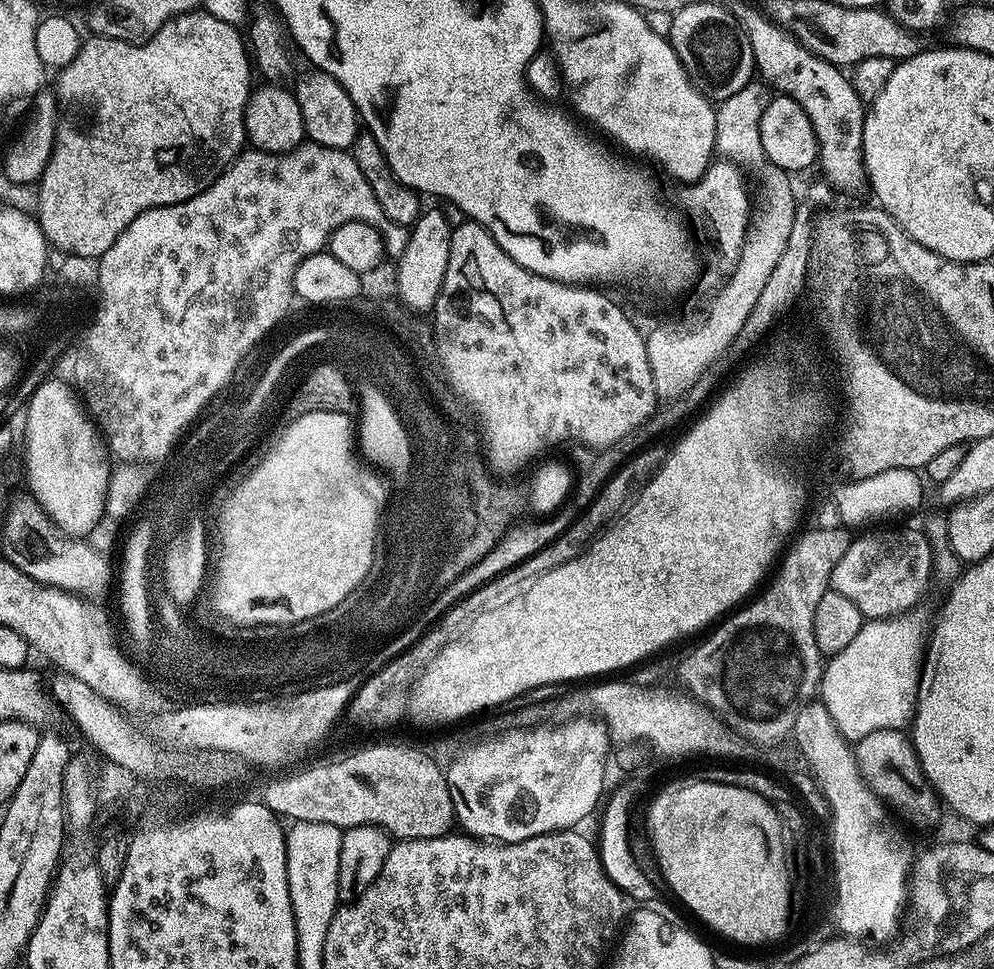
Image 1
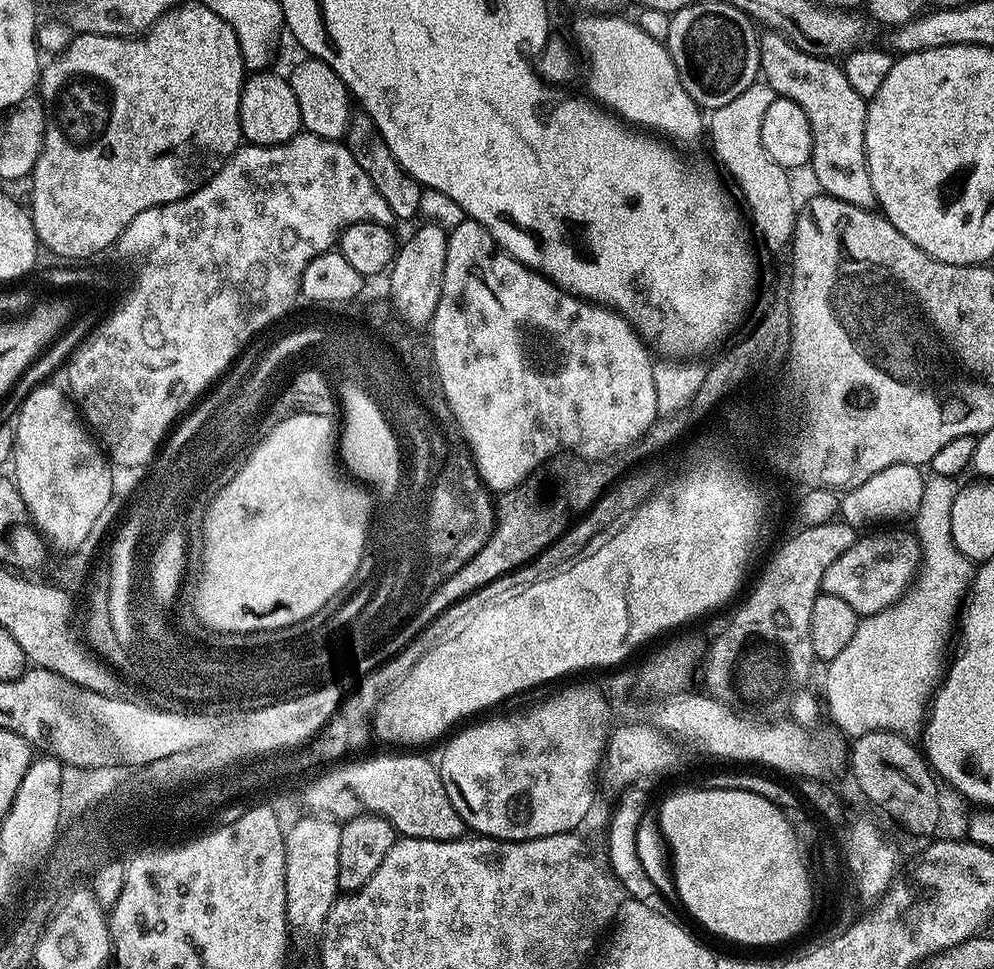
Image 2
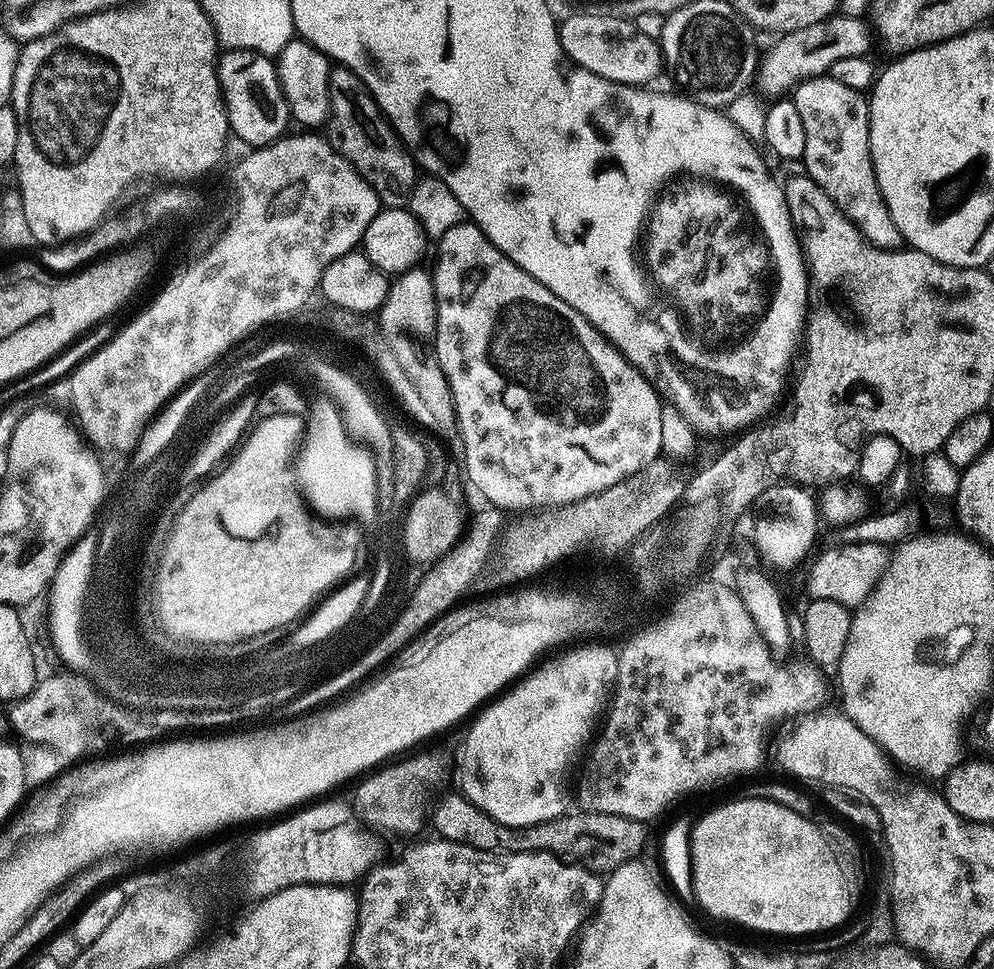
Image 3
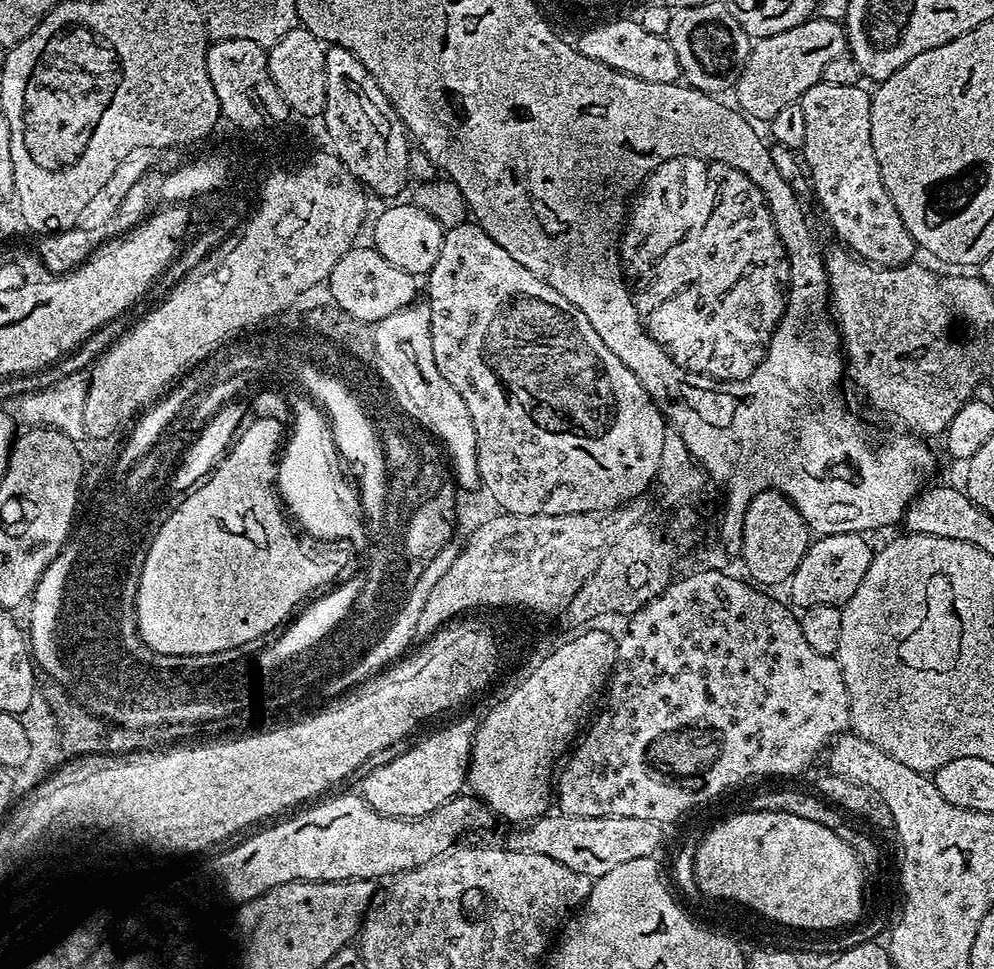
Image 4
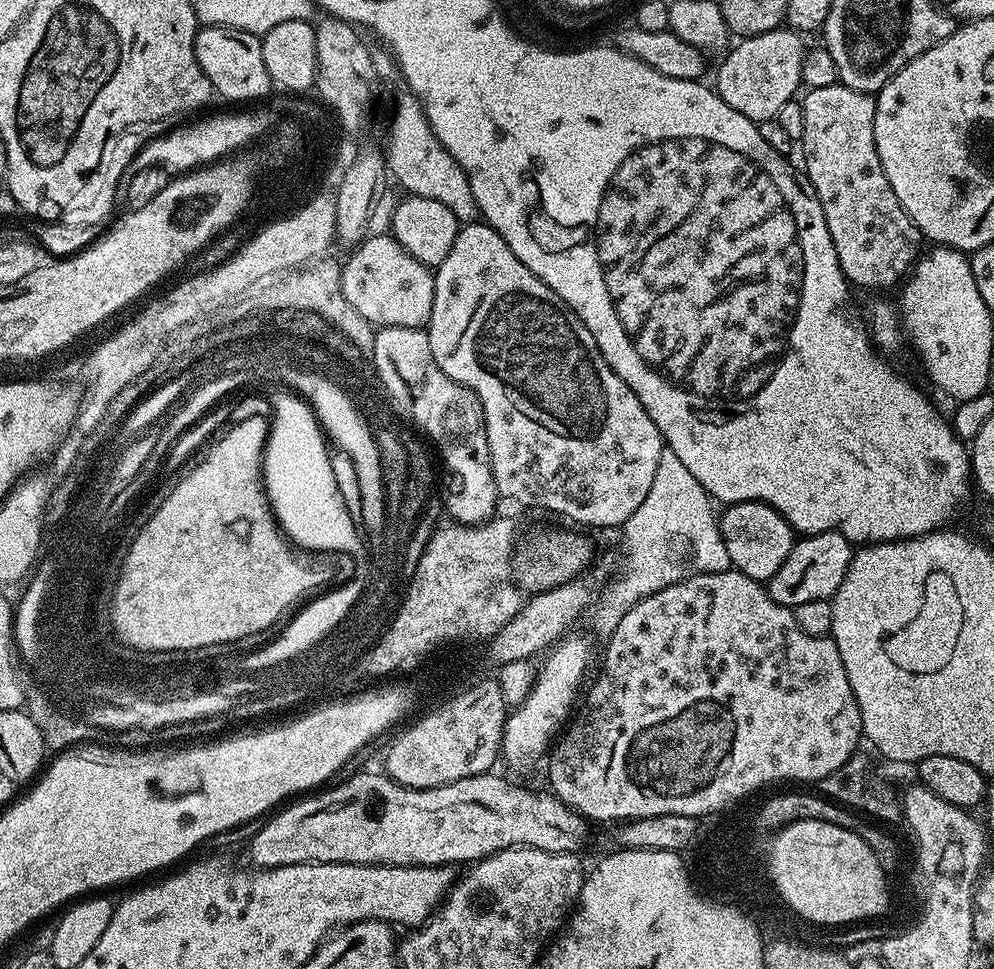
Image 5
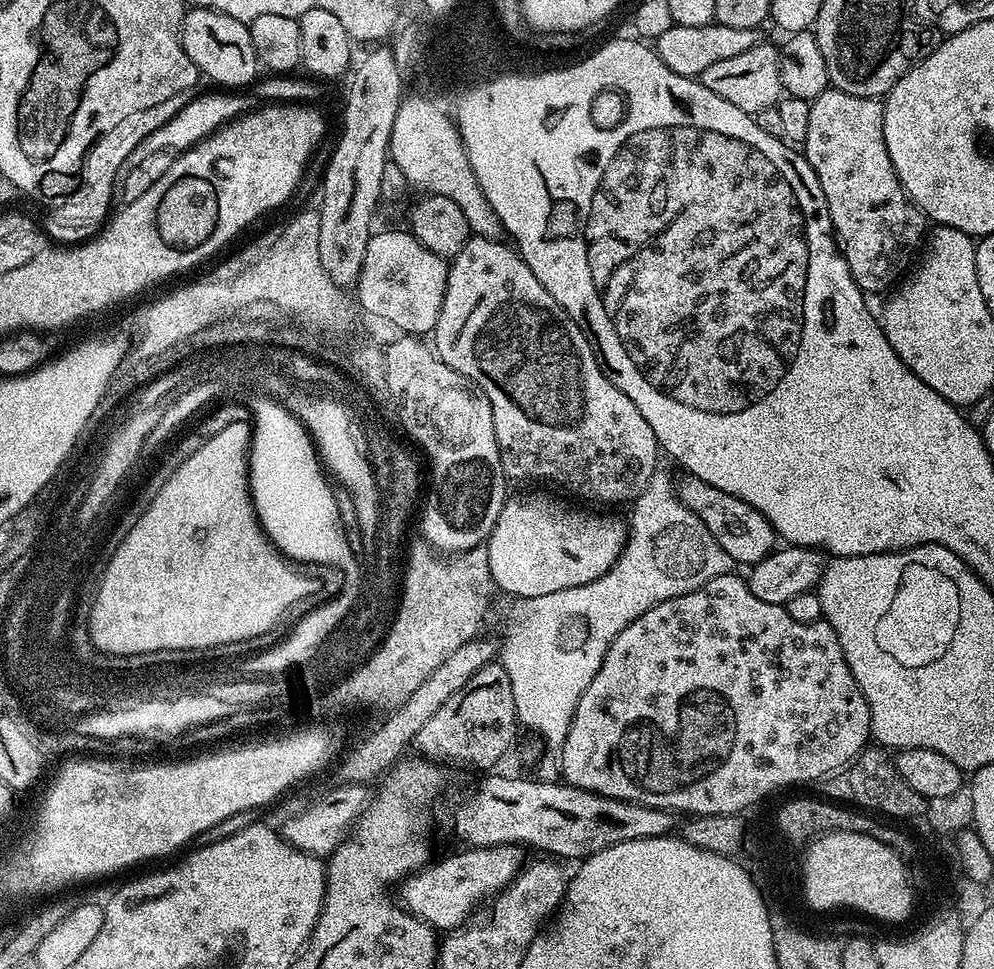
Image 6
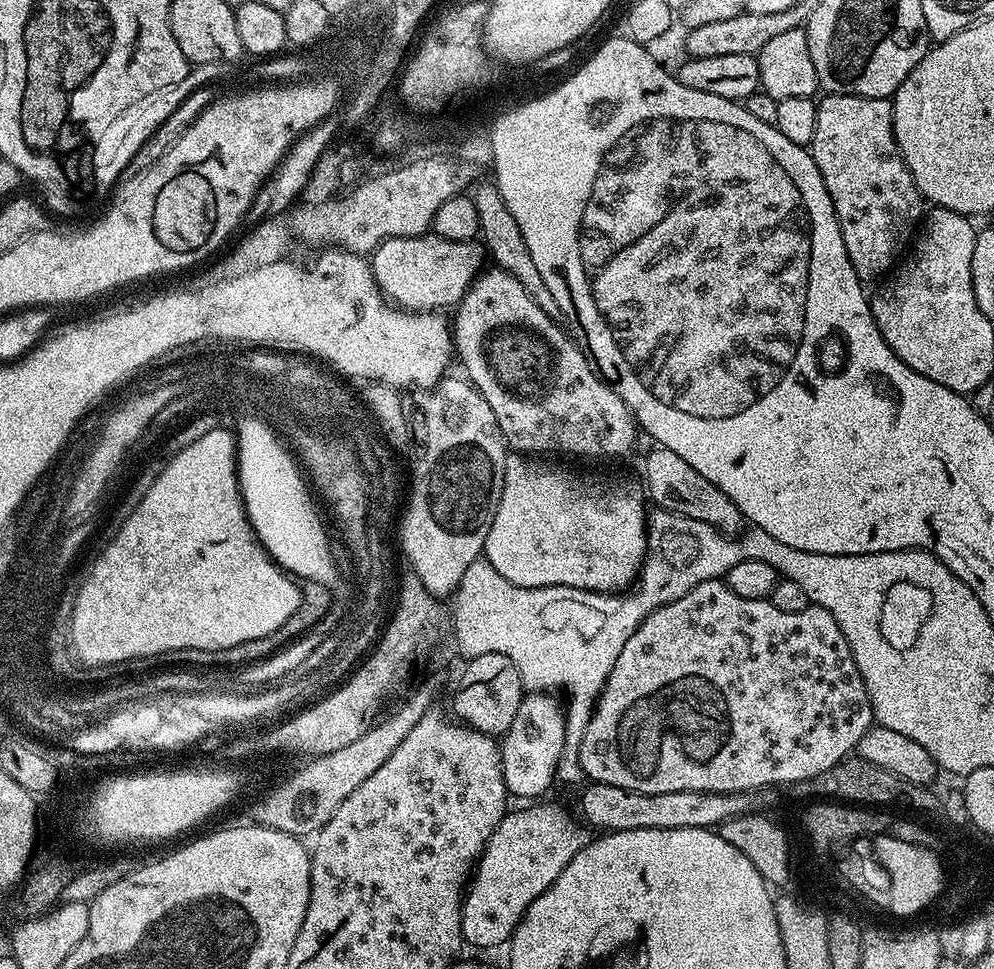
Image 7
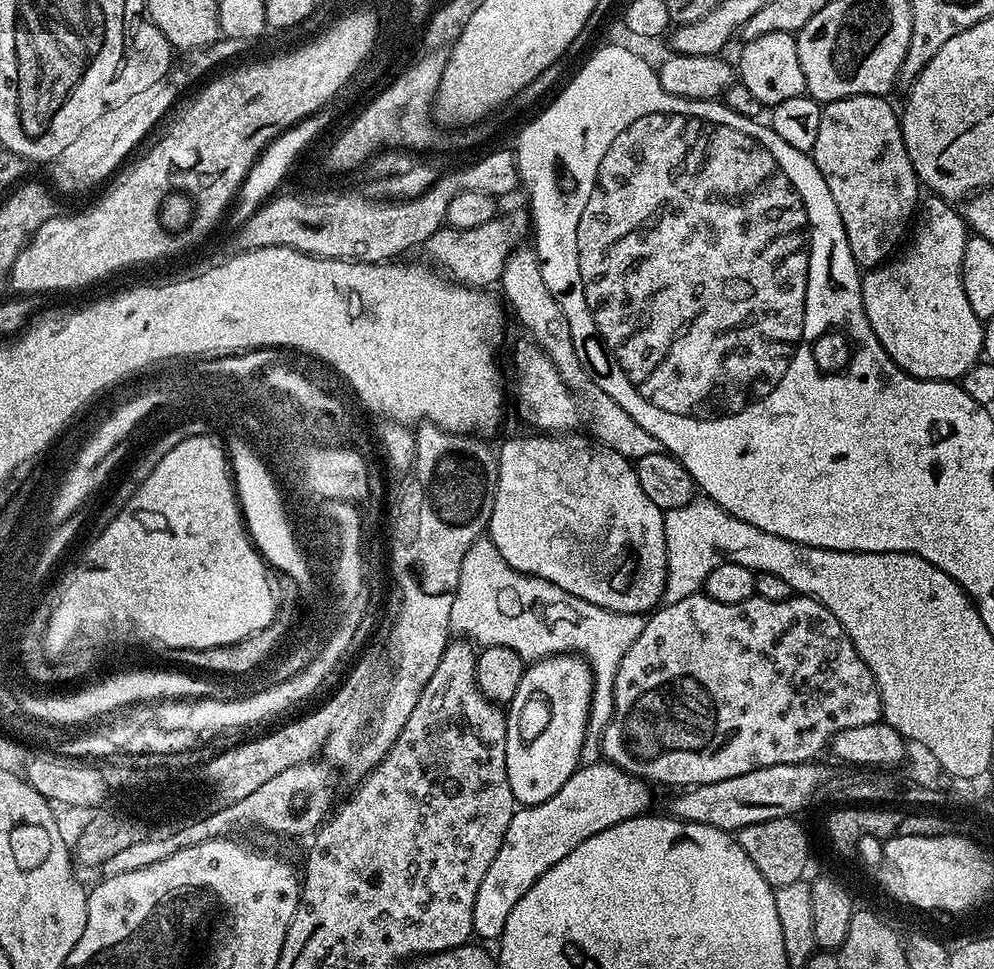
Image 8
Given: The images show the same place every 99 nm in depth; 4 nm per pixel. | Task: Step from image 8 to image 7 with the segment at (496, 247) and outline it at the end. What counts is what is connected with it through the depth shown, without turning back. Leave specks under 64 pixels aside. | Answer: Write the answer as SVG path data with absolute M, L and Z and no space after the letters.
M425 234L383 240L371 253L370 263L376 284L391 303L409 312L434 312L459 304L485 267L484 258L485 246L476 240L447 240Z

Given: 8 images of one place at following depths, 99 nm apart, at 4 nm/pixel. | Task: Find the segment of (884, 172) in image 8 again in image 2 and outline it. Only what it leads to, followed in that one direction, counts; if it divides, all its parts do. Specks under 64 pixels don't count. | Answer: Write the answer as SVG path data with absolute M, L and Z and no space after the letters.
M768 30L760 36L760 70L766 83L776 91L777 97L798 102L798 106L802 106L802 110L806 114L806 122L810 122L810 134L812 135L810 169L812 168L817 182L820 183L819 191L833 196L836 200L850 202L850 206L875 209L877 207L876 195L874 186L870 186L870 170L864 145L868 105L851 88L850 82L846 82L843 67L835 59L811 56L809 52L798 50L777 32Z

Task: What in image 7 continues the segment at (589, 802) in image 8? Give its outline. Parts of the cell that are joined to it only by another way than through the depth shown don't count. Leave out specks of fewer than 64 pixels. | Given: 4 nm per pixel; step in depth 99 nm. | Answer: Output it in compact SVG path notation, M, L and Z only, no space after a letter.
M536 802L533 808L524 808L521 812L509 811L502 818L502 822L494 830L494 834L488 840L488 845L484 847L484 852L479 858L479 861L470 877L470 883L467 885L466 891L464 893L464 903L460 909L460 925L462 926L462 937L465 941L468 940L476 948L496 948L501 944L501 946L507 945L512 938L512 931L516 929L520 924L520 919L523 918L524 912L530 905L534 902L534 898L538 898L542 893L548 889L552 883L558 878L558 874L562 874L562 870L566 870L566 866L574 858L574 854L578 854L580 849L584 847L585 844L589 843L590 836L587 836L584 831L586 831L585 825L581 823L575 815L571 816L564 808L559 808L556 804L540 804L544 802Z

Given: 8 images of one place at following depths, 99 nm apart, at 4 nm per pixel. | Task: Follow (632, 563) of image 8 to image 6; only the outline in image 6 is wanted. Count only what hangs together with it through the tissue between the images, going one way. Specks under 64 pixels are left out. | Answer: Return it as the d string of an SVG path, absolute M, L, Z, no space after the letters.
M516 496L505 499L502 506L502 514L498 514L498 522L494 526L494 530L488 536L486 547L488 549L488 565L490 566L490 574L492 575L493 585L497 589L500 588L504 592L509 592L509 597L525 600L526 598L538 598L542 594L554 594L554 590L566 590L570 586L582 586L594 582L598 578L602 578L602 574L606 574L614 566L614 562L622 554L624 545L628 543L628 525L622 519L616 516L607 516L607 511L596 510L600 512L587 512L584 508L571 508L568 504L563 504L560 500L555 500L552 496Z

